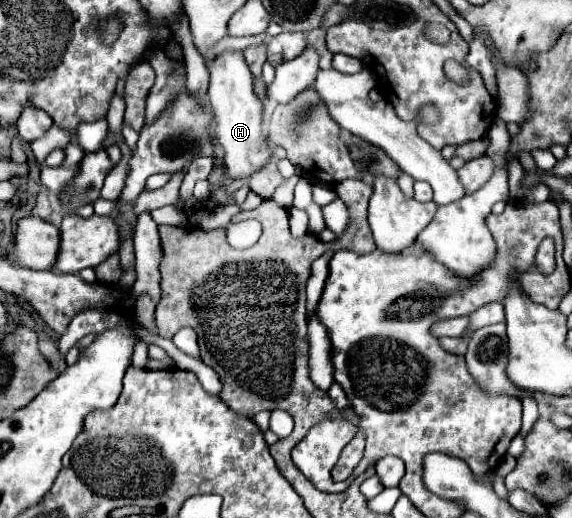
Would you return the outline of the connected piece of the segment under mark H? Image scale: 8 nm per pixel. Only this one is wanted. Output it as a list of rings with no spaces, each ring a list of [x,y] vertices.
[[[225,51],[205,65],[209,71],[209,103],[217,123],[215,133],[219,145],[223,147],[227,171],[233,179],[247,179],[269,159],[267,135],[261,129],[263,105],[253,93],[253,75],[249,67],[245,67],[243,51]]]

